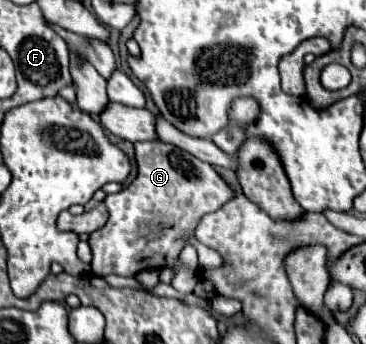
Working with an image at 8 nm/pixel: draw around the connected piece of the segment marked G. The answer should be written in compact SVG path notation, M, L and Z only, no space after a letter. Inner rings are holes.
M140 141L134 145L134 151L138 165L136 179L124 191L106 195L104 205L108 209L108 221L88 237L94 255L90 267L96 275L116 273L134 277L140 269L174 267L184 247L184 237L194 233L196 221L232 199L232 189L210 163L174 145Z

